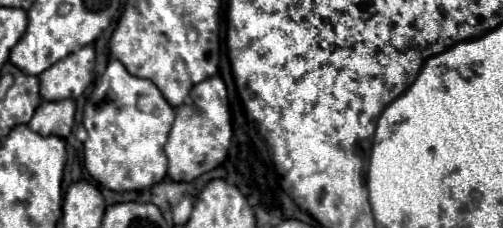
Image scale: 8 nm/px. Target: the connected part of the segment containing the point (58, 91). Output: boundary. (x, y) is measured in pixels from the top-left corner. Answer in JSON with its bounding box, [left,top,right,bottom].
[38,47,94,101]

